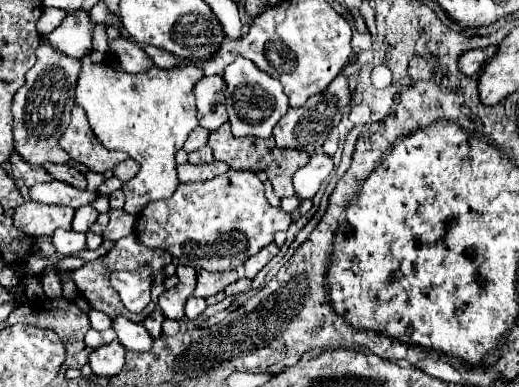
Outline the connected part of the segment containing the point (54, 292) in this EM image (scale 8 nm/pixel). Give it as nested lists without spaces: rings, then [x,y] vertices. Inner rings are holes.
[[[53,266],[45,268],[45,282],[43,282],[43,290],[47,298],[61,298],[63,290],[61,290],[61,280],[57,278],[57,274],[53,274]]]

